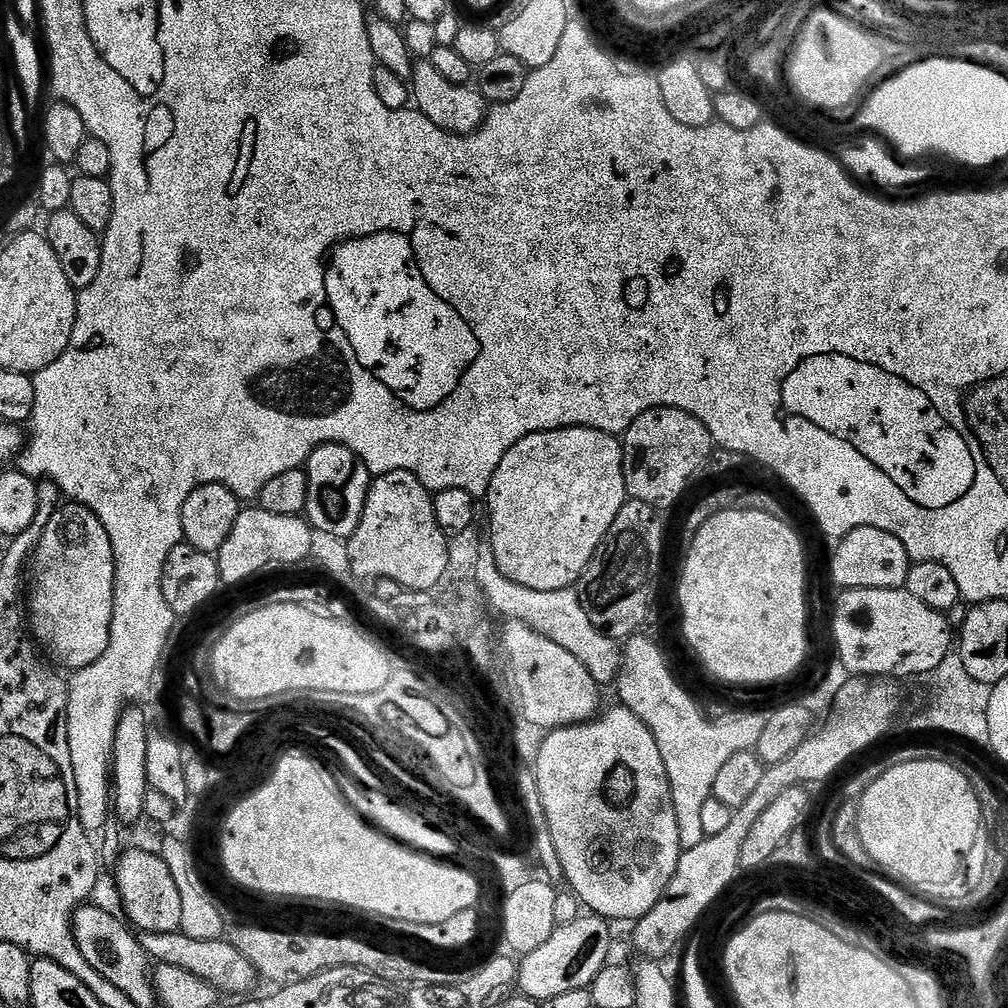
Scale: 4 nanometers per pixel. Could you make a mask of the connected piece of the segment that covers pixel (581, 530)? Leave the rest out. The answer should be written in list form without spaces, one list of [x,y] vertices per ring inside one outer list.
[[[593,428],[537,430],[508,451],[488,487],[488,524],[492,527],[490,547],[498,570],[519,586],[552,591],[572,588],[579,581],[590,558],[598,550],[606,530],[614,526],[618,510],[628,503],[624,477],[624,449],[609,432]]]

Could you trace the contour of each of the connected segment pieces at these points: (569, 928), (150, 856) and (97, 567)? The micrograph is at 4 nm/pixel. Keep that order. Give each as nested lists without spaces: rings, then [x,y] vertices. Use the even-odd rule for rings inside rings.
[[[581,914],[574,922],[559,925],[538,950],[523,957],[518,964],[518,988],[523,995],[537,1002],[558,998],[569,990],[588,988],[596,975],[609,963],[612,932],[609,921],[595,914]]]
[[[136,848],[133,852],[125,851],[114,867],[117,880],[117,889],[121,892],[121,900],[124,903],[123,915],[127,923],[137,933],[141,932],[175,932],[182,922],[182,898],[178,894],[178,886],[174,886],[174,878],[166,866],[163,855],[152,852],[143,852]]]
[[[71,502],[65,505],[65,508],[48,516],[46,530],[42,530],[42,538],[36,543],[34,559],[30,564],[33,588],[32,593],[26,596],[26,612],[30,617],[30,632],[35,643],[53,661],[56,659],[57,665],[65,664],[68,670],[75,670],[90,666],[90,662],[98,662],[110,642],[116,571],[114,550],[110,546],[106,526],[102,526],[98,517],[84,505]]]

